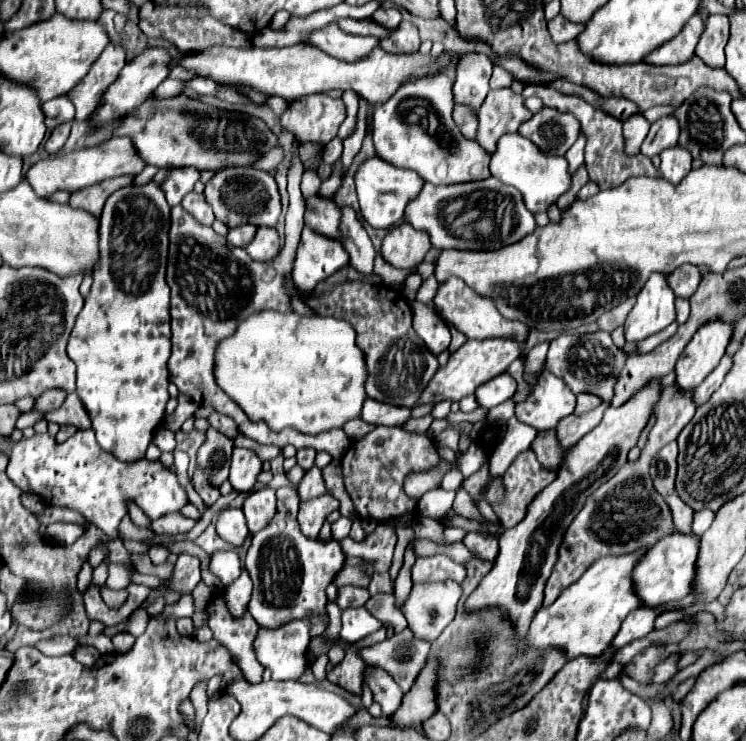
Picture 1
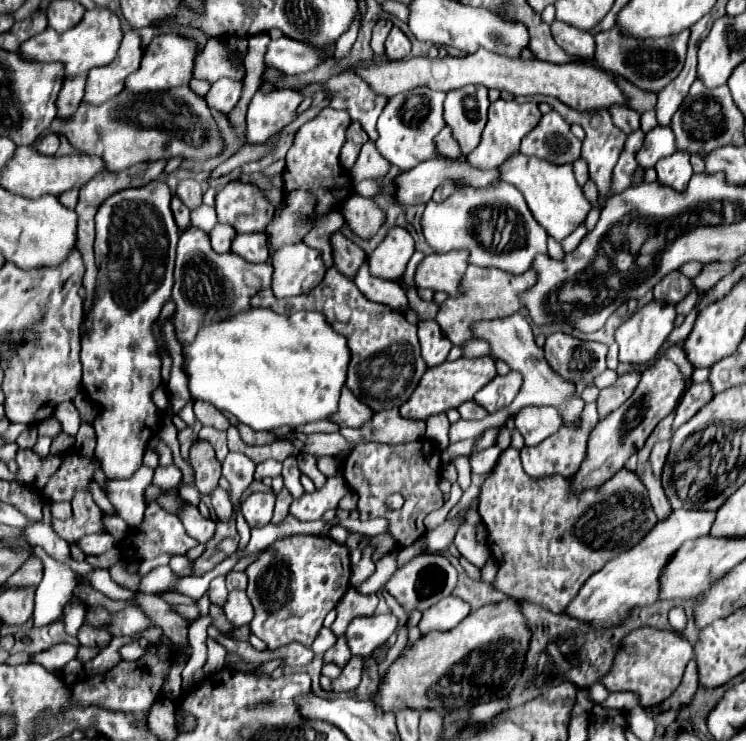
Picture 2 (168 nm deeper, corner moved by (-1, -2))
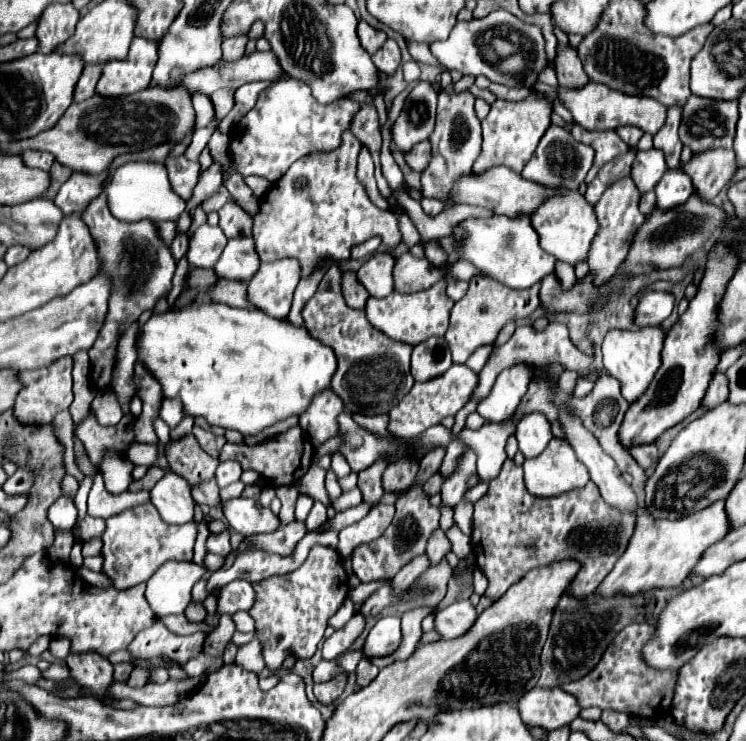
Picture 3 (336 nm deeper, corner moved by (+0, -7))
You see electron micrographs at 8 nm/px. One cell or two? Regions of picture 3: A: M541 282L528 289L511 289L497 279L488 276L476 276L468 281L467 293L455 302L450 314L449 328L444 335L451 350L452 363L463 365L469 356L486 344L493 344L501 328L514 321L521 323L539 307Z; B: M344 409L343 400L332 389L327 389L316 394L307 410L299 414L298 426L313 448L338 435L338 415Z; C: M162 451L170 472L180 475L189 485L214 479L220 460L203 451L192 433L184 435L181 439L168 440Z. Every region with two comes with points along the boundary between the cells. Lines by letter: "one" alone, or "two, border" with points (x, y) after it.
A: one
B: one
C: one

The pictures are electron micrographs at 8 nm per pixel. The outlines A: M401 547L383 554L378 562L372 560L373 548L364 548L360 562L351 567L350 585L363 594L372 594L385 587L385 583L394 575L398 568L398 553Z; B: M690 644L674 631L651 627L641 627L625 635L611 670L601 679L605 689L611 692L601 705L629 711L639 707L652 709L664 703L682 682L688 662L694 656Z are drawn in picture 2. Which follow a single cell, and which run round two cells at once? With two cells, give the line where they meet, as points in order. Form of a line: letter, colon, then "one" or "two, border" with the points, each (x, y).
A: two, border (375, 562), (374, 570), (371, 574), (356, 587)
B: two, border (611, 693), (618, 690), (634, 692), (641, 706)

